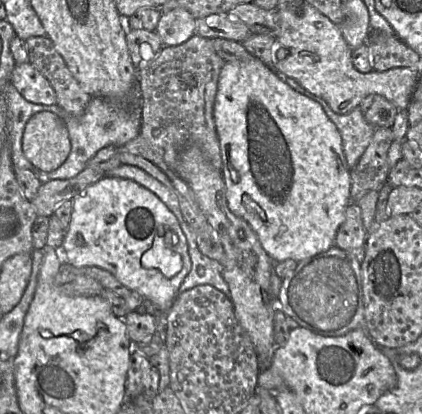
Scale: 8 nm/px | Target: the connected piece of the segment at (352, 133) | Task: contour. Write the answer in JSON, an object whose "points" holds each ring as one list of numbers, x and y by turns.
{"points":[[277,73,277,76,295,91,322,106,324,112,341,135,343,152,349,169,355,167,369,145,375,130,375,127,365,120,361,109,357,106,347,114,337,114,332,111,325,100,306,90,295,79,283,73]]}

